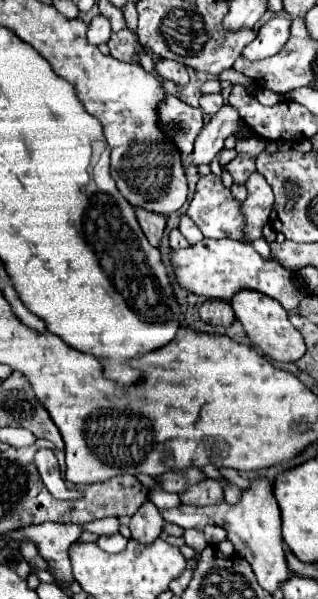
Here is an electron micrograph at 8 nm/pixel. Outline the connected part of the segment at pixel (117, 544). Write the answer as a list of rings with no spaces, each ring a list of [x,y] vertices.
[[[122,534],[100,536],[100,538],[96,540],[96,544],[98,544],[102,550],[106,550],[106,552],[120,552],[120,550],[126,548],[126,542],[128,542],[128,540],[126,540]]]

